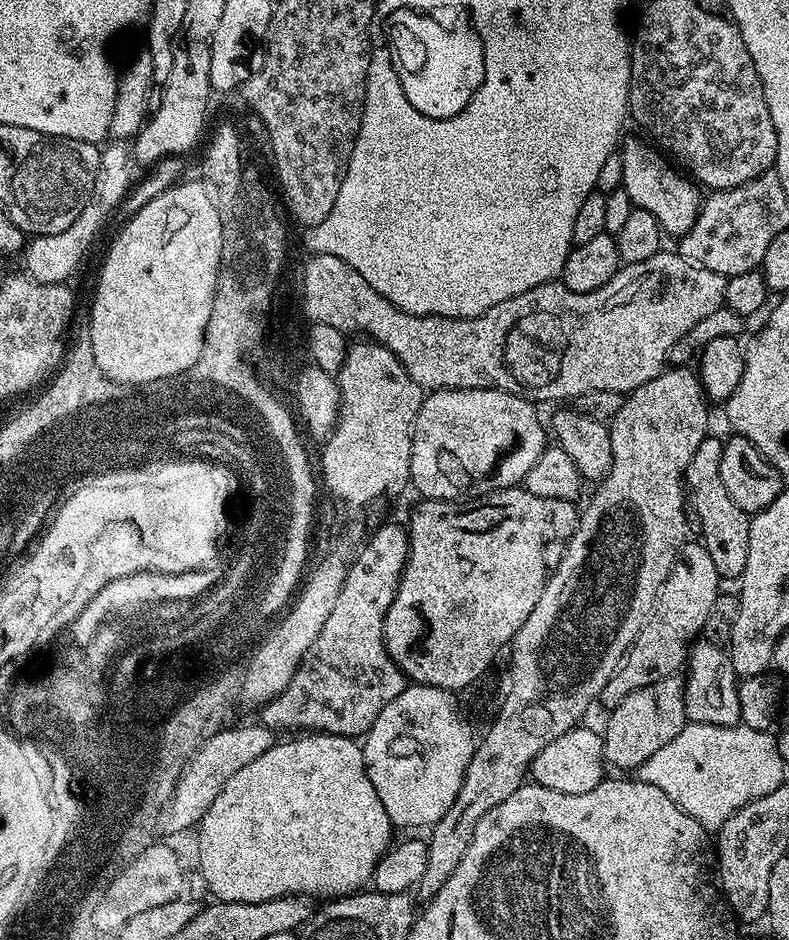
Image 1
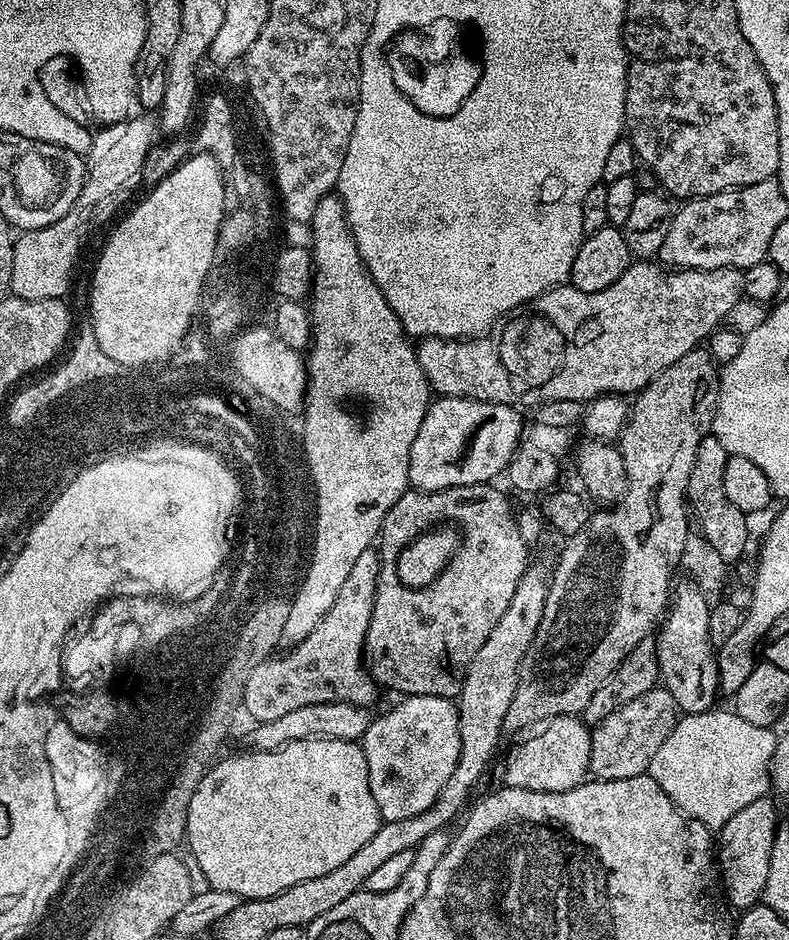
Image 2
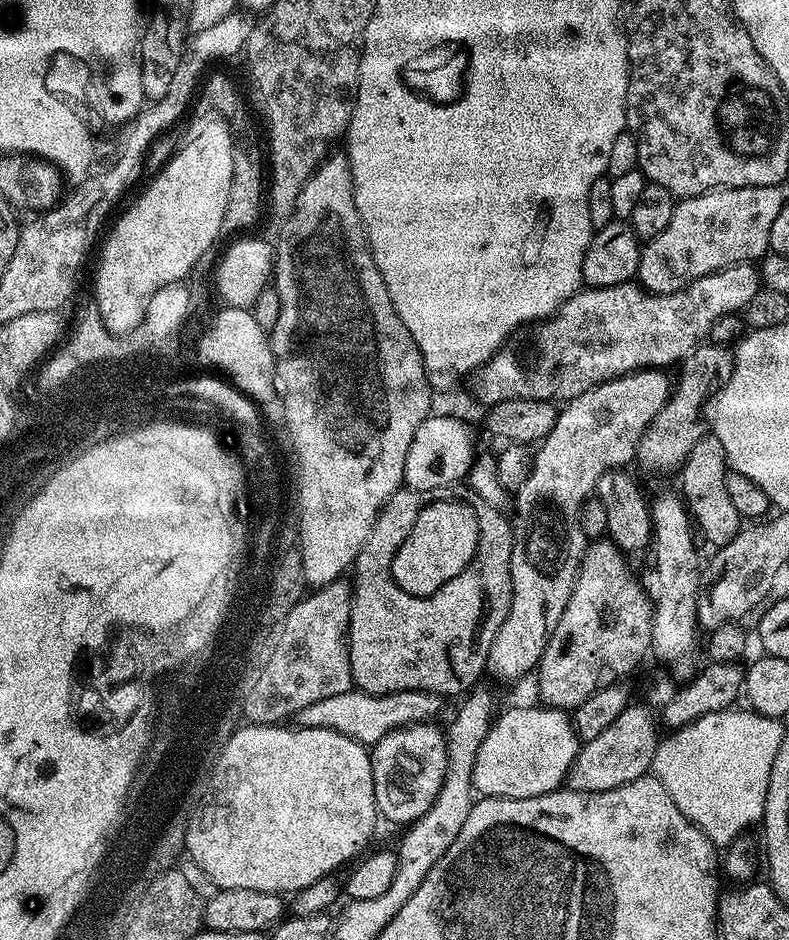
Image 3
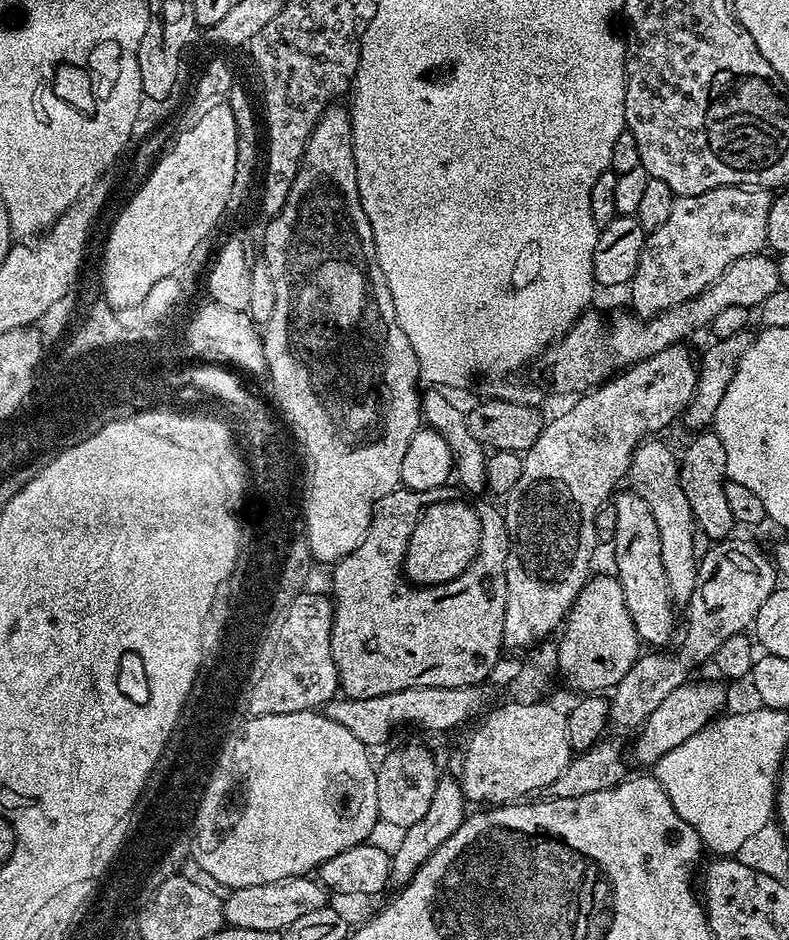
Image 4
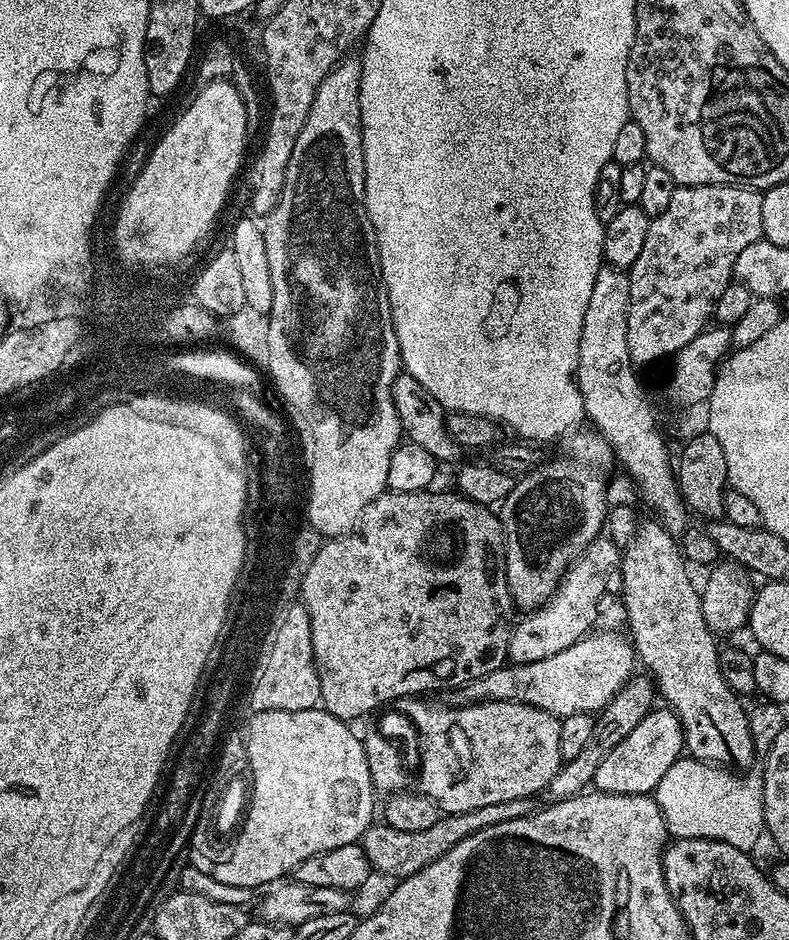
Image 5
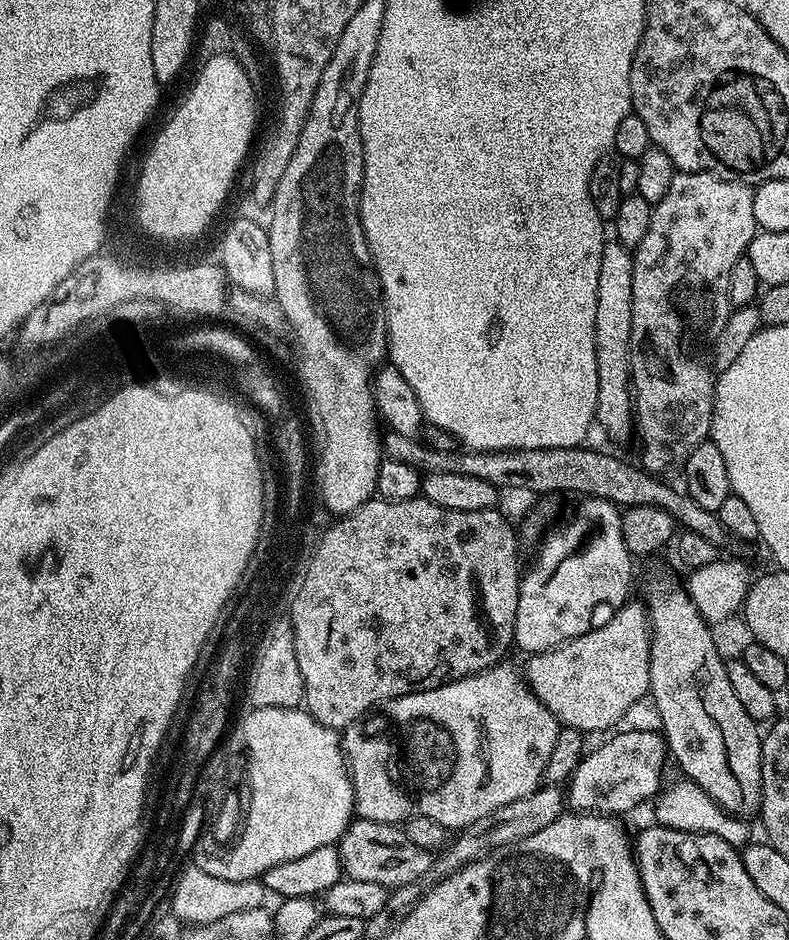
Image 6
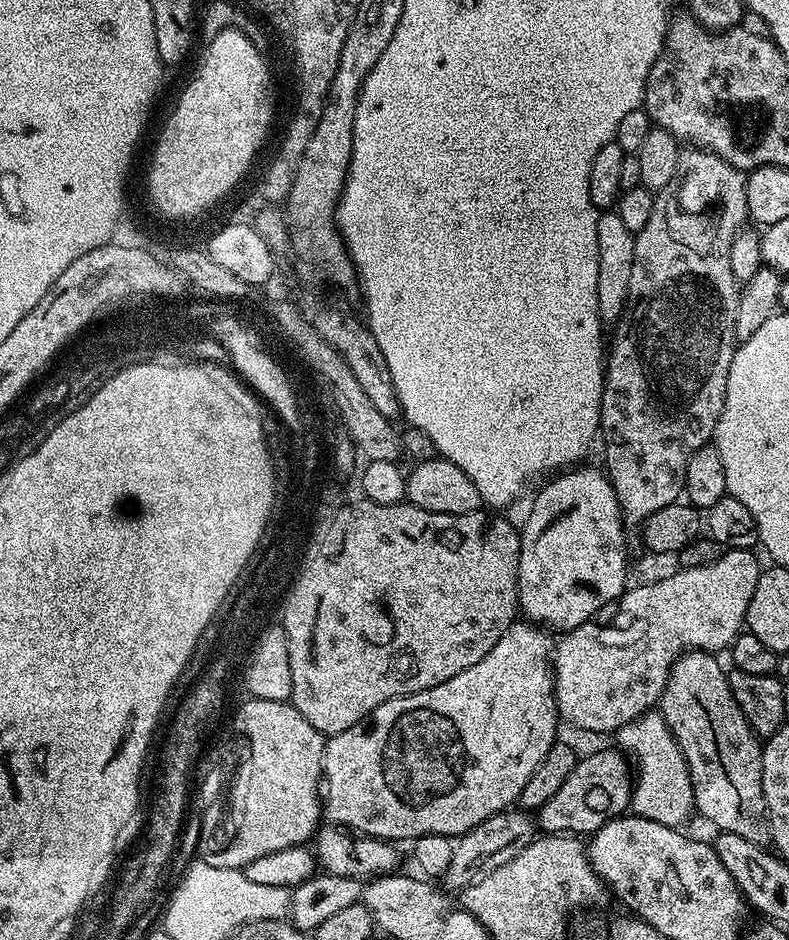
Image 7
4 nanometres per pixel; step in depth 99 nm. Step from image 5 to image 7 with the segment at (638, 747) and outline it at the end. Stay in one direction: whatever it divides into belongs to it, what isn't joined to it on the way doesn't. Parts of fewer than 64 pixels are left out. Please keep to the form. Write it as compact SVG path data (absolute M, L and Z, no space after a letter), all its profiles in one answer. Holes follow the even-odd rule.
M612 746L579 757L574 770L570 770L570 778L562 782L550 802L538 809L539 831L544 834L591 834L607 820L621 815L632 803L634 772L631 767L628 769L628 762L629 757Z

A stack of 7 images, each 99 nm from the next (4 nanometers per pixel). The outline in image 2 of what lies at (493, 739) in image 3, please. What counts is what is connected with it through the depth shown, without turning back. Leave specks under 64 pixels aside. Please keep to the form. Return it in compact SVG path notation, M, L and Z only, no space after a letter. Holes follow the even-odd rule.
M553 716L539 729L537 736L521 742L504 760L503 783L509 788L539 792L565 792L585 783L589 775L592 734L580 716Z

